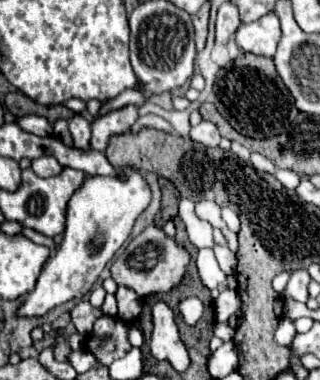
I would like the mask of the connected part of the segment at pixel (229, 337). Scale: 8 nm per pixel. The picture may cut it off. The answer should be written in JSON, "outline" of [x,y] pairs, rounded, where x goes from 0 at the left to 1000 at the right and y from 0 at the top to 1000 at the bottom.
{"outline":[[[675,853],[669,858],[669,884],[681,884],[694,900],[731,900],[731,863],[719,863],[713,853]]]}

